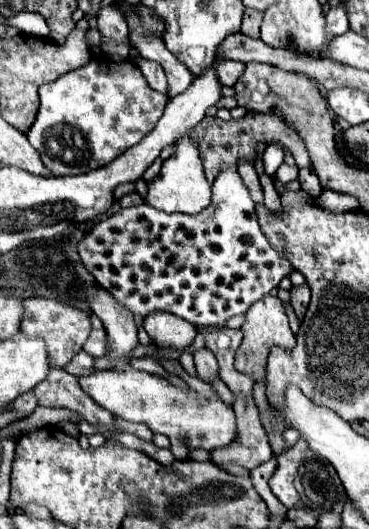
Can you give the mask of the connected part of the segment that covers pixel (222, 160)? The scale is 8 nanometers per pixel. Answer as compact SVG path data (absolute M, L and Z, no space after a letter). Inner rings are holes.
M248 111L242 119L230 119L230 121L222 121L220 117L210 117L206 115L192 131L190 137L196 139L198 143L198 151L200 151L200 159L204 165L204 173L208 183L214 183L218 171L222 171L222 167L236 167L240 161L250 161L254 163L258 159L258 145L270 145L270 143L282 143L296 159L298 167L308 167L310 165L310 157L306 155L306 147L302 143L302 139L298 139L298 133L290 131L290 127L286 127L282 115L278 115L278 111L266 111L266 113L254 113Z

